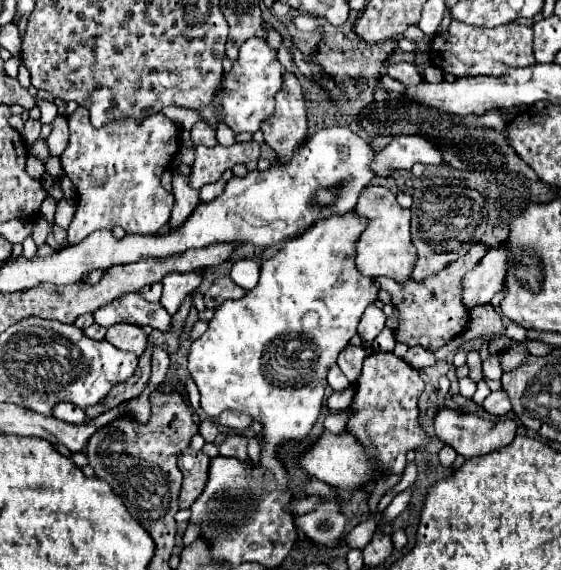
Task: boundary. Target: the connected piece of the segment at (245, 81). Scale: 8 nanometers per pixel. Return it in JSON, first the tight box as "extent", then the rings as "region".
{"extent":[200,38,284,134],"region":[[[250,38],[240,48],[238,64],[232,66],[230,74],[222,80],[220,90],[222,96],[214,98],[212,104],[200,108],[200,116],[208,120],[212,126],[216,126],[214,106],[222,106],[226,124],[238,134],[238,132],[256,132],[260,124],[274,112],[274,94],[282,86],[282,72],[284,66],[278,62],[274,50],[264,42],[264,38]]]}

